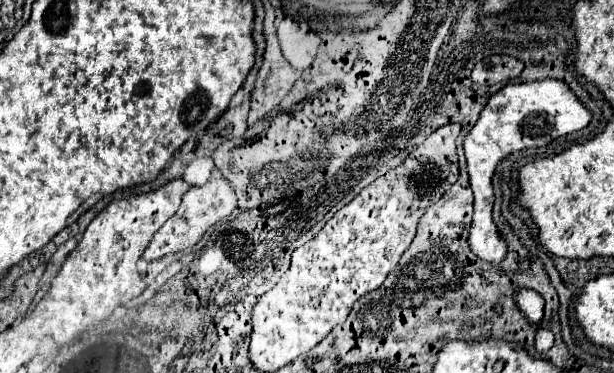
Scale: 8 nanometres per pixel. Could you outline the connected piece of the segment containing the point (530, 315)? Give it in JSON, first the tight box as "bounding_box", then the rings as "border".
{"bounding_box":[515,288,543,326],"border":[[[531,288],[515,290],[515,304],[531,326],[539,326],[543,320],[543,298]]]}

